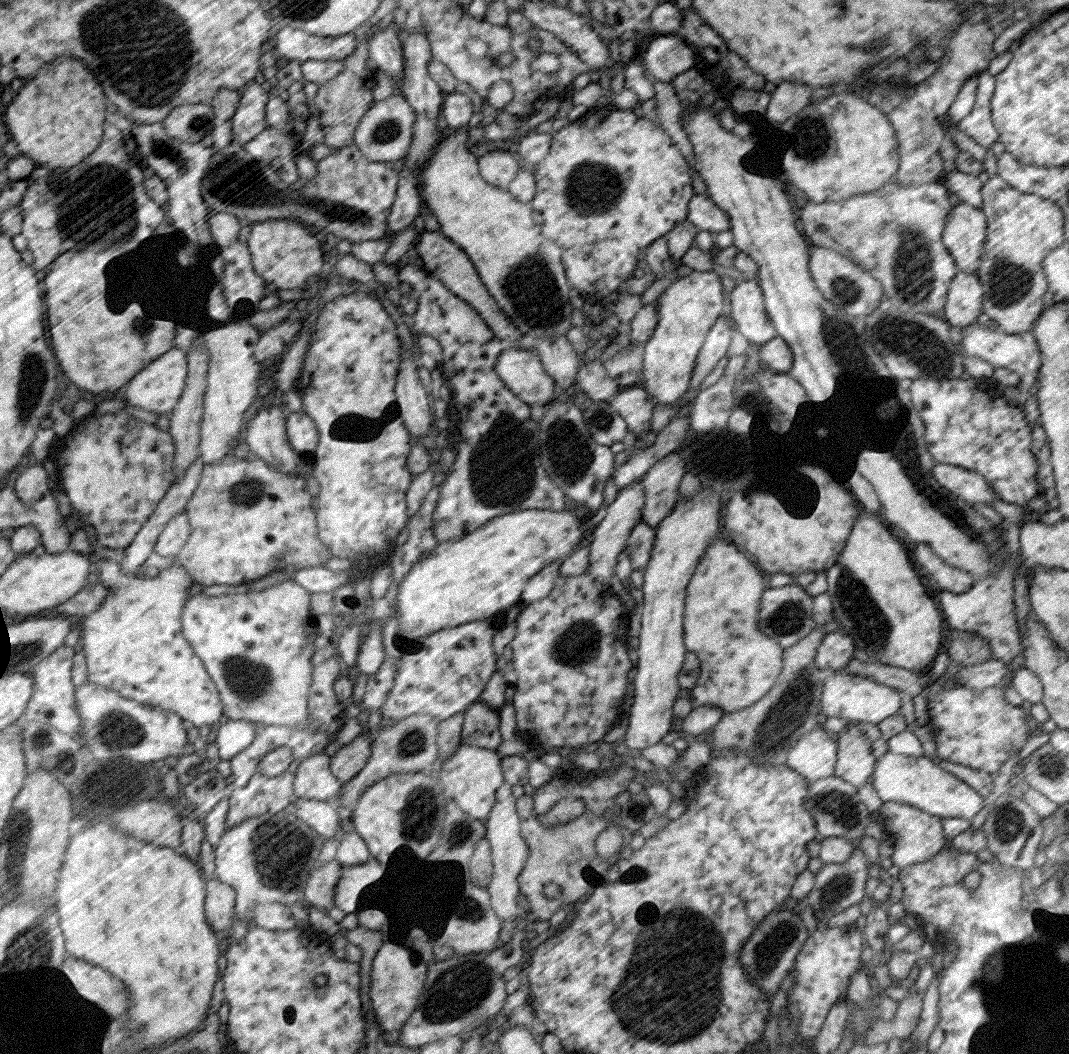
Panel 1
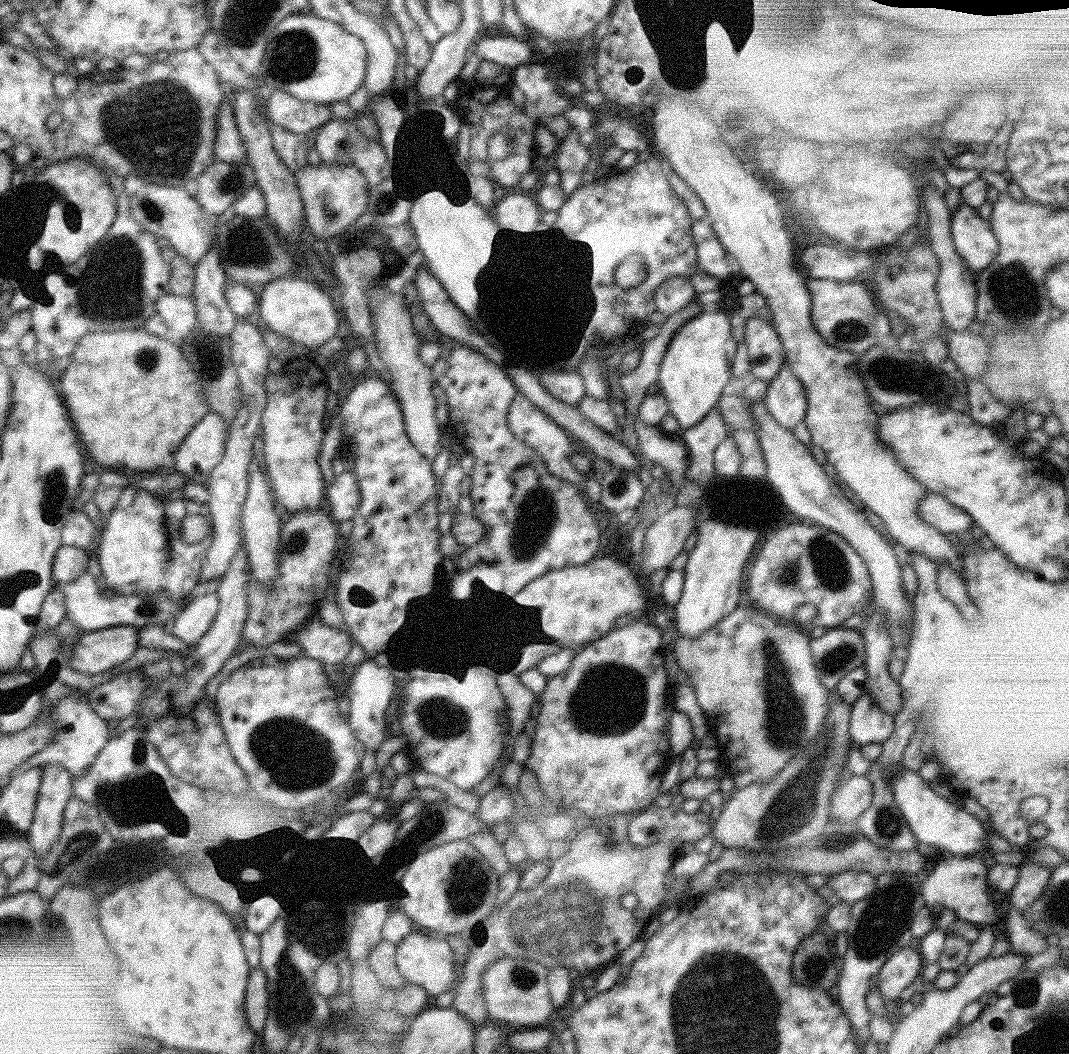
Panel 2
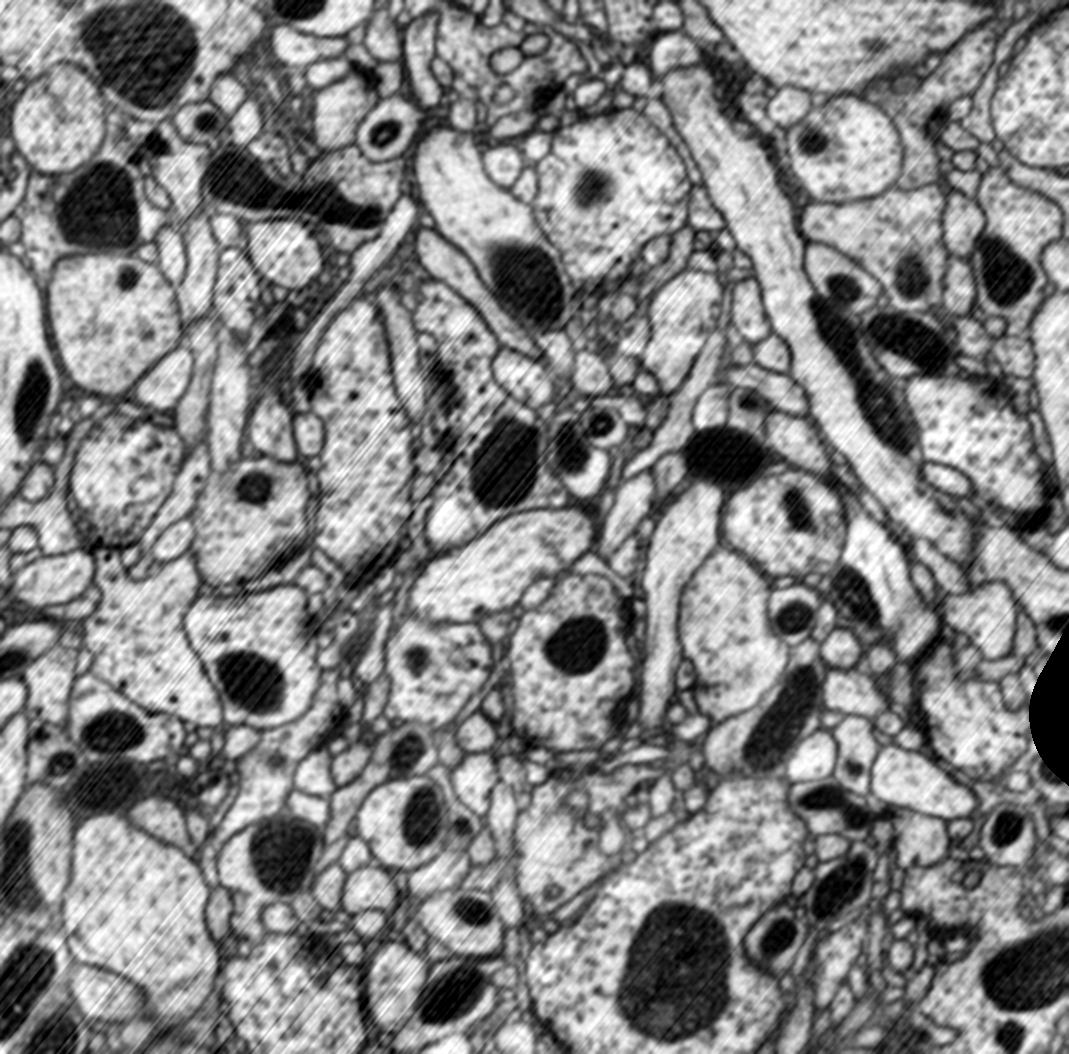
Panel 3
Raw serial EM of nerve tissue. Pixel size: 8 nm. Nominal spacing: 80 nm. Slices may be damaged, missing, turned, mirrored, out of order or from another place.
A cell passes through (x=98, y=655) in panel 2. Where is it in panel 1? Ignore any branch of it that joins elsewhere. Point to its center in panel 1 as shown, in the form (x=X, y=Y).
(x=31, y=584)

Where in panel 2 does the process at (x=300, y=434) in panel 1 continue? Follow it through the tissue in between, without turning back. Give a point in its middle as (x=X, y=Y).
(x=344, y=500)

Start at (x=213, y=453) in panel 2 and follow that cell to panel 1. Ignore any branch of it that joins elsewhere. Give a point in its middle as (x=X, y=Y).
(x=160, y=388)

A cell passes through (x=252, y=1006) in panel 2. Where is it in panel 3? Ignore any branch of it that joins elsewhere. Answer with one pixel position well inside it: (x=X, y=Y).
(x=221, y=907)

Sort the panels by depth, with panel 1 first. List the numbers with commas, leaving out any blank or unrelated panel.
1, 3, 2

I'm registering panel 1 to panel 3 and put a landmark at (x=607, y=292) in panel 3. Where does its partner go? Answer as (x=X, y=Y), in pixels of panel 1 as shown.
(x=607, y=292)

